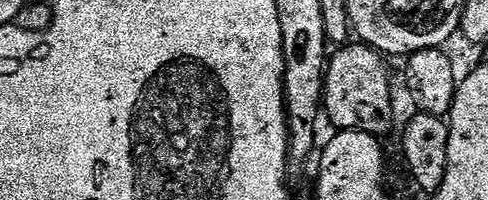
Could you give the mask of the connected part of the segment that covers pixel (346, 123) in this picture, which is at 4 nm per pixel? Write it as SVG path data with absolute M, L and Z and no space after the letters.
M351 42L340 47L339 52L327 61L323 77L322 111L332 120L339 130L354 130L356 132L370 132L373 136L386 137L386 132L395 124L395 104L391 101L391 72L387 69L388 61L383 53L376 52L368 44Z

